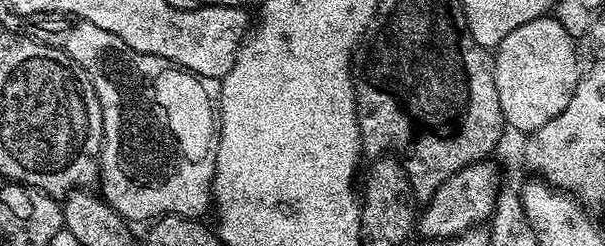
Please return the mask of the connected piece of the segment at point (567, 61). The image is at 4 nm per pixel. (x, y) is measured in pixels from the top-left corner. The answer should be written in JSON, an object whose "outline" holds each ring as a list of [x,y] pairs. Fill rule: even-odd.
{"outline":[[[554,16],[538,17],[529,23],[521,23],[517,31],[509,31],[494,50],[497,99],[501,99],[503,120],[520,135],[545,127],[549,119],[557,119],[569,99],[577,91],[581,72],[581,53],[576,38],[561,27]]]}

